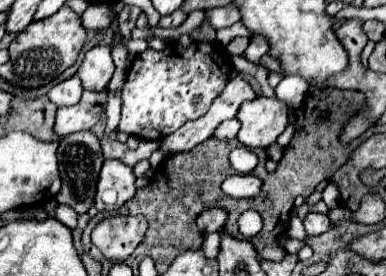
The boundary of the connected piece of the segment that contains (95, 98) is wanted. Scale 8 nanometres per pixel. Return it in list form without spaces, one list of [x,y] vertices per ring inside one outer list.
[[[84,91],[80,103],[76,107],[60,107],[56,113],[56,123],[54,123],[54,133],[58,139],[62,135],[72,135],[82,129],[90,129],[100,113],[106,109],[106,91],[94,93],[94,91]]]

